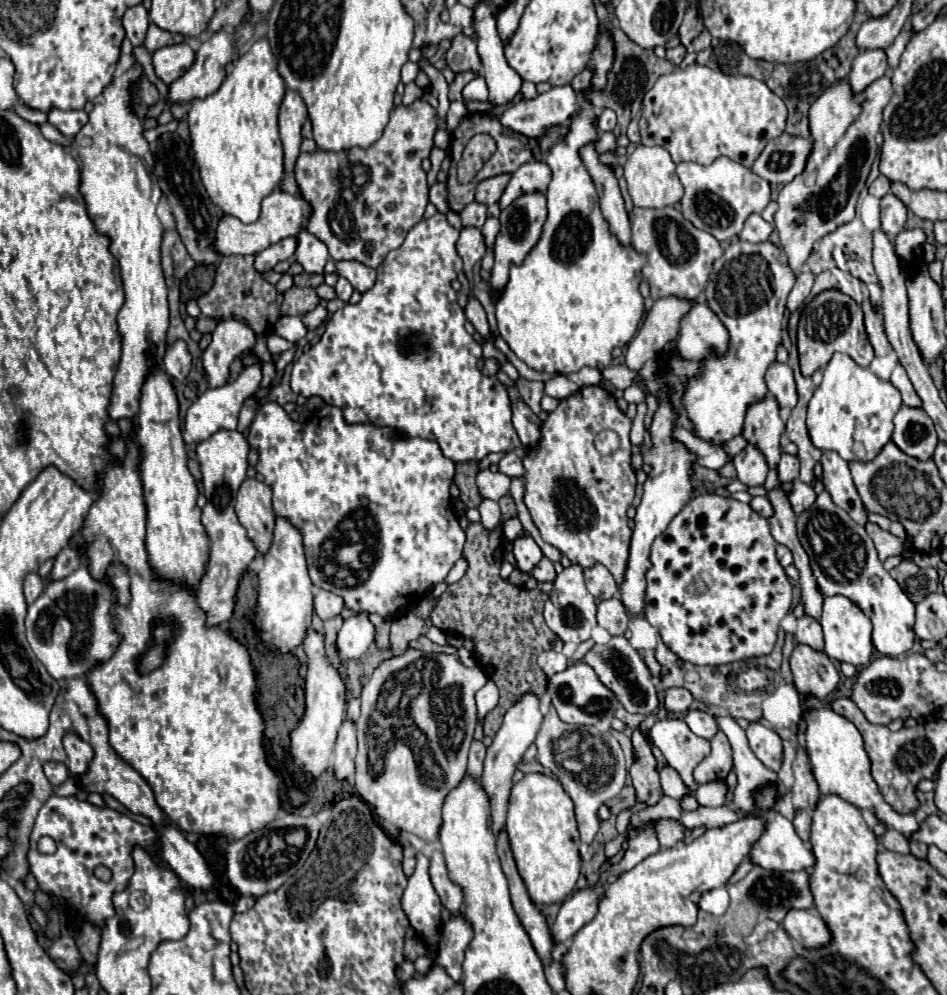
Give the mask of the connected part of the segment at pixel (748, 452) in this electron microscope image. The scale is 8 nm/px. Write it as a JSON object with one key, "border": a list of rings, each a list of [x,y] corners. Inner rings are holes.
{"border":[[[748,444],[740,454],[734,456],[734,464],[738,470],[738,480],[746,486],[762,486],[768,474],[768,464],[756,446]]]}

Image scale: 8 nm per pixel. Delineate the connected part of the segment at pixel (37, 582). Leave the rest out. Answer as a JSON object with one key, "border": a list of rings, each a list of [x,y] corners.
{"border":[[[28,574],[24,580],[24,596],[26,596],[26,604],[32,604],[44,590],[44,580],[38,574]]]}

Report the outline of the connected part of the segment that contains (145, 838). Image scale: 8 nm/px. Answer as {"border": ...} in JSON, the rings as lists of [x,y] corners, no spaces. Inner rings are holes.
{"border":[[[52,796],[40,808],[28,848],[30,872],[34,874],[42,892],[50,896],[60,896],[68,904],[68,918],[78,922],[90,922],[94,926],[104,928],[104,918],[112,918],[112,894],[124,890],[128,886],[128,878],[132,878],[134,862],[132,862],[132,846],[144,846],[146,850],[156,850],[156,832],[152,826],[142,826],[136,820],[108,808],[94,806],[90,802],[82,802],[74,796],[62,798]],[[40,836],[50,836],[56,842],[54,854],[40,854],[36,842]],[[96,866],[108,866],[112,870],[112,880],[102,882],[94,876]]]}

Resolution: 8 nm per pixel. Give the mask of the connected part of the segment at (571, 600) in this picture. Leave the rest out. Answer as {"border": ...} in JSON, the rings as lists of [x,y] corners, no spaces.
{"border":[[[572,564],[558,574],[554,588],[550,592],[550,598],[546,602],[546,608],[544,608],[544,618],[546,618],[548,628],[554,634],[558,634],[562,642],[580,644],[590,638],[590,632],[596,626],[596,598],[586,590],[582,566]]]}

